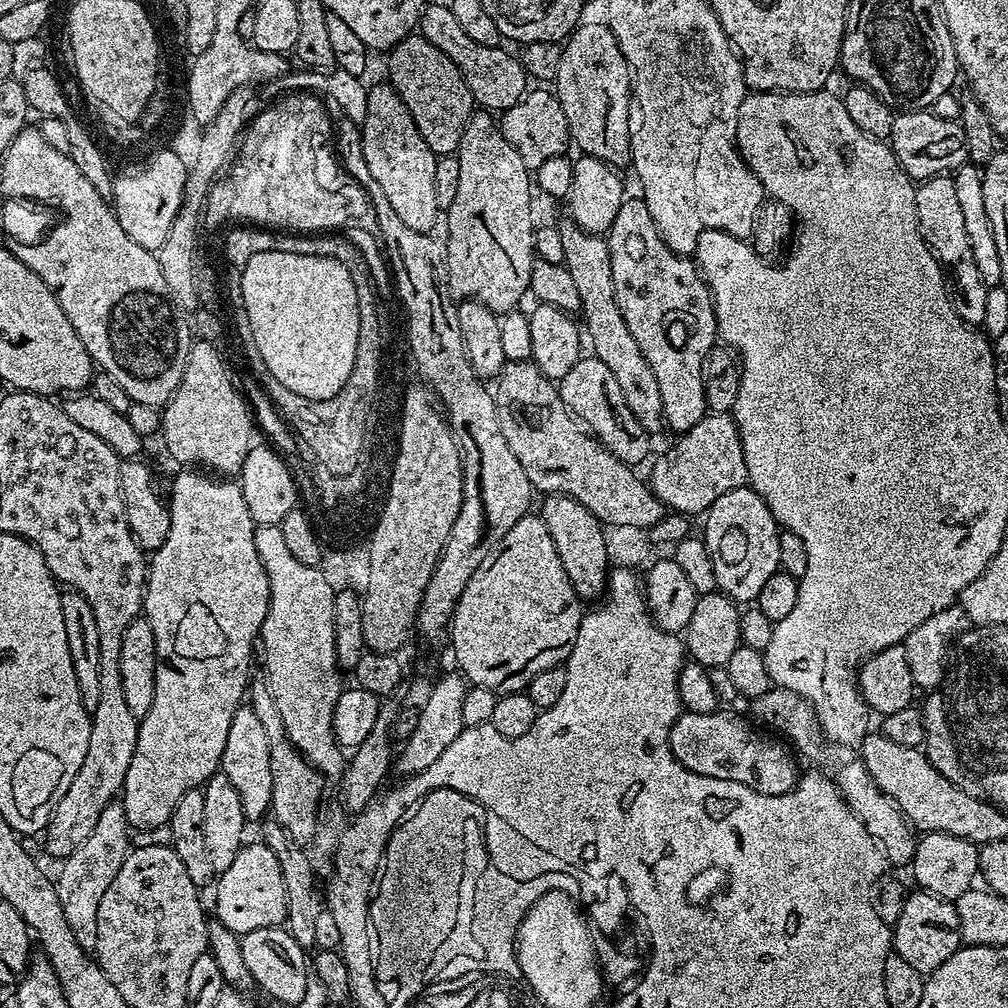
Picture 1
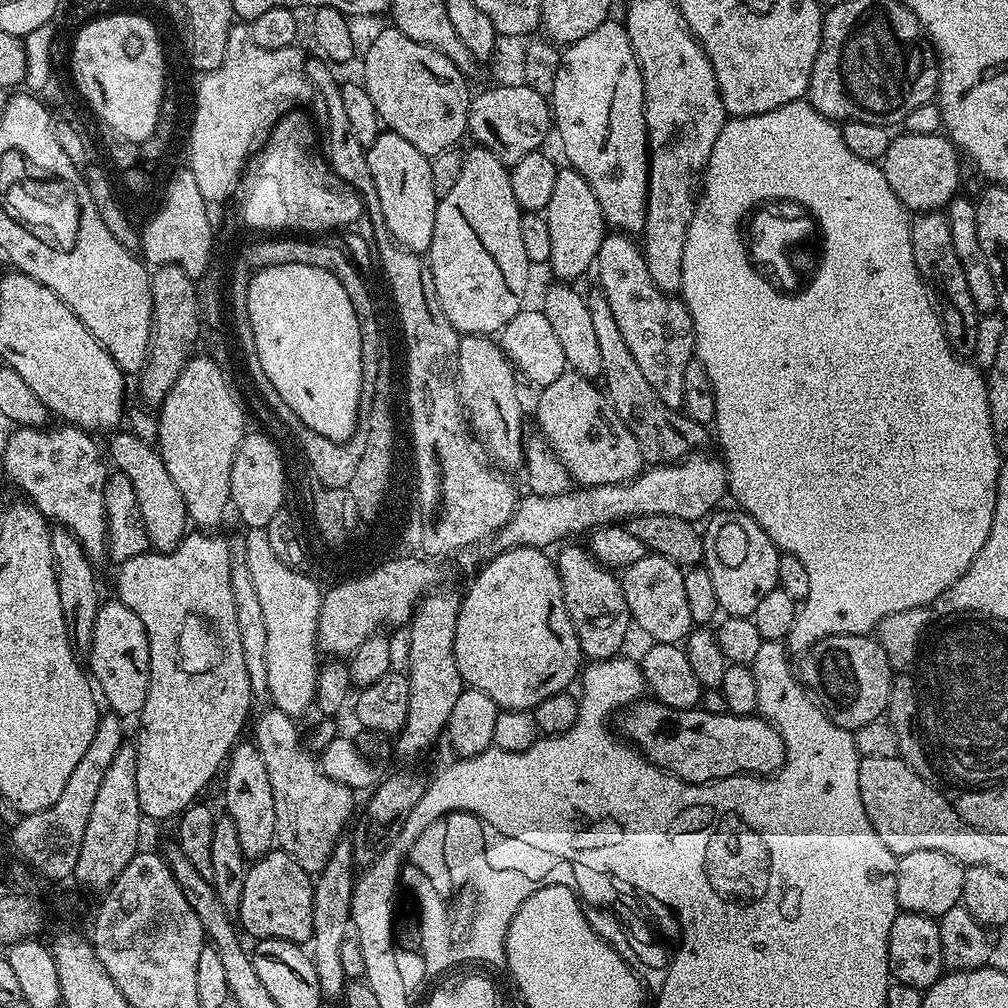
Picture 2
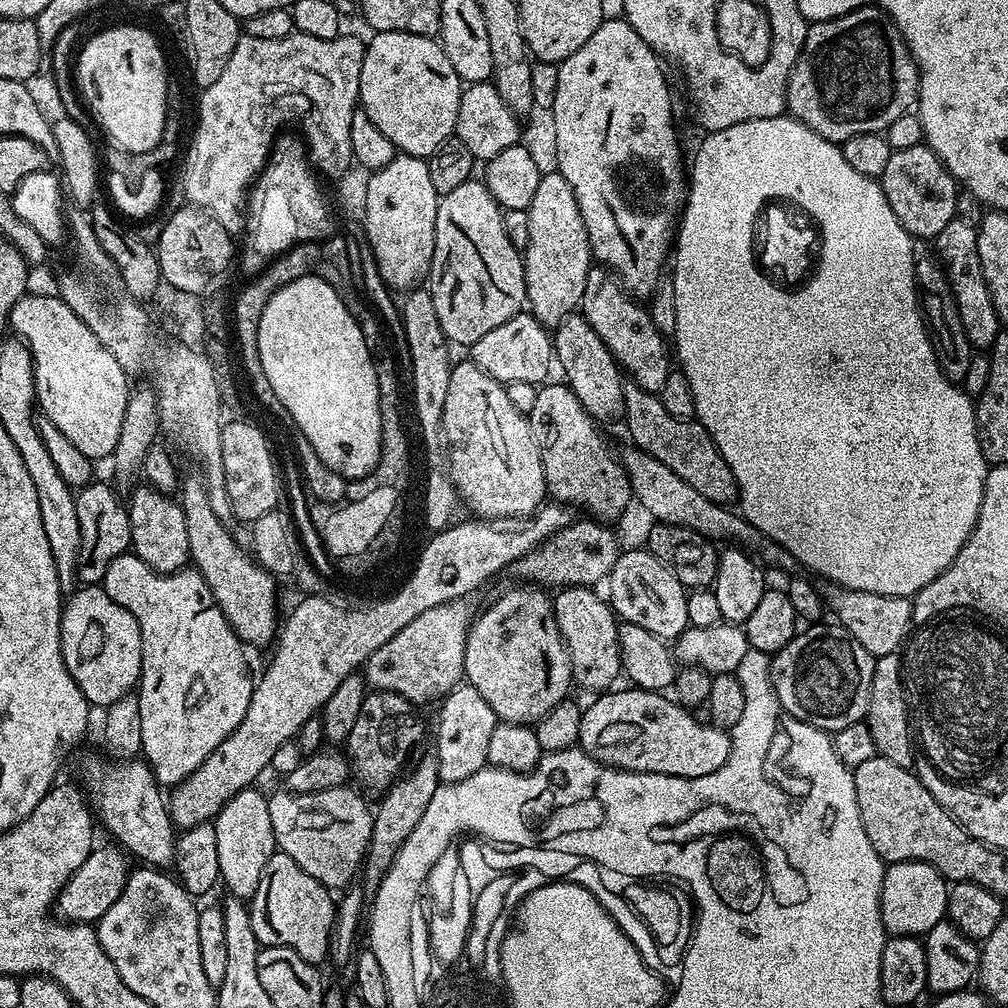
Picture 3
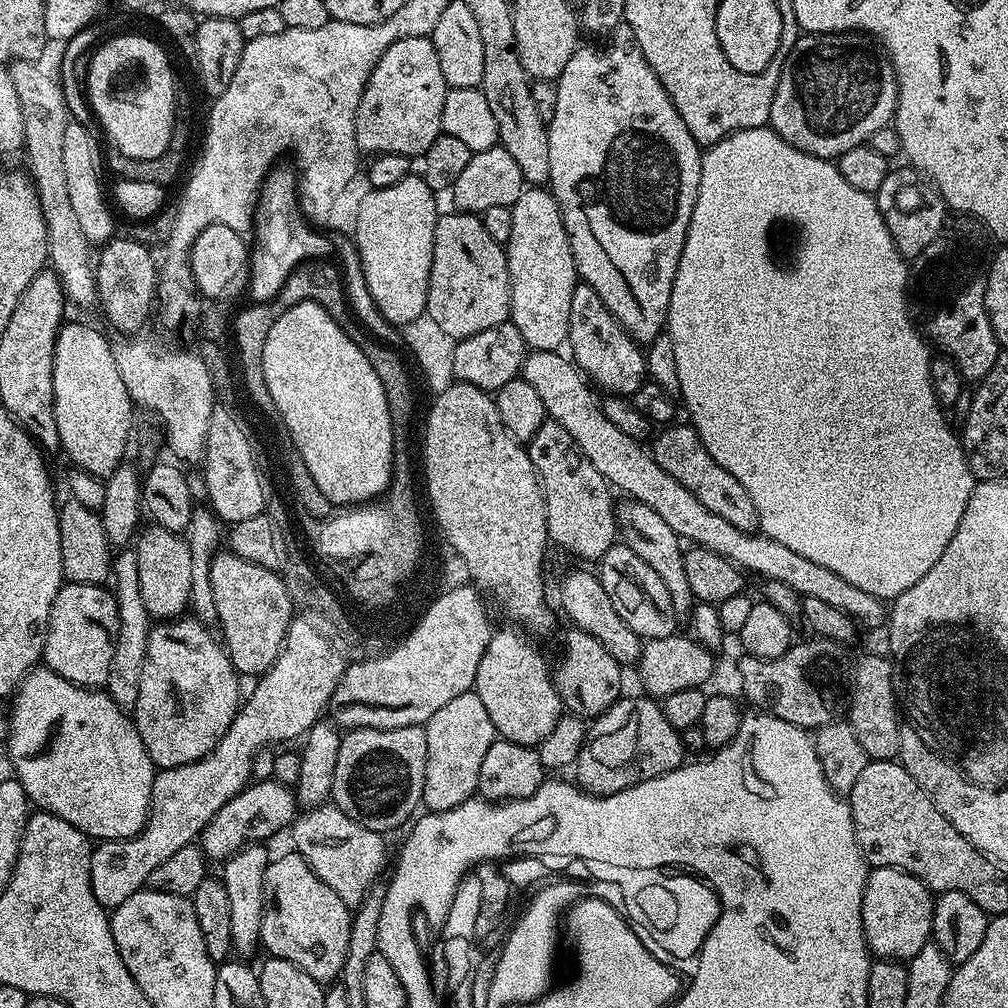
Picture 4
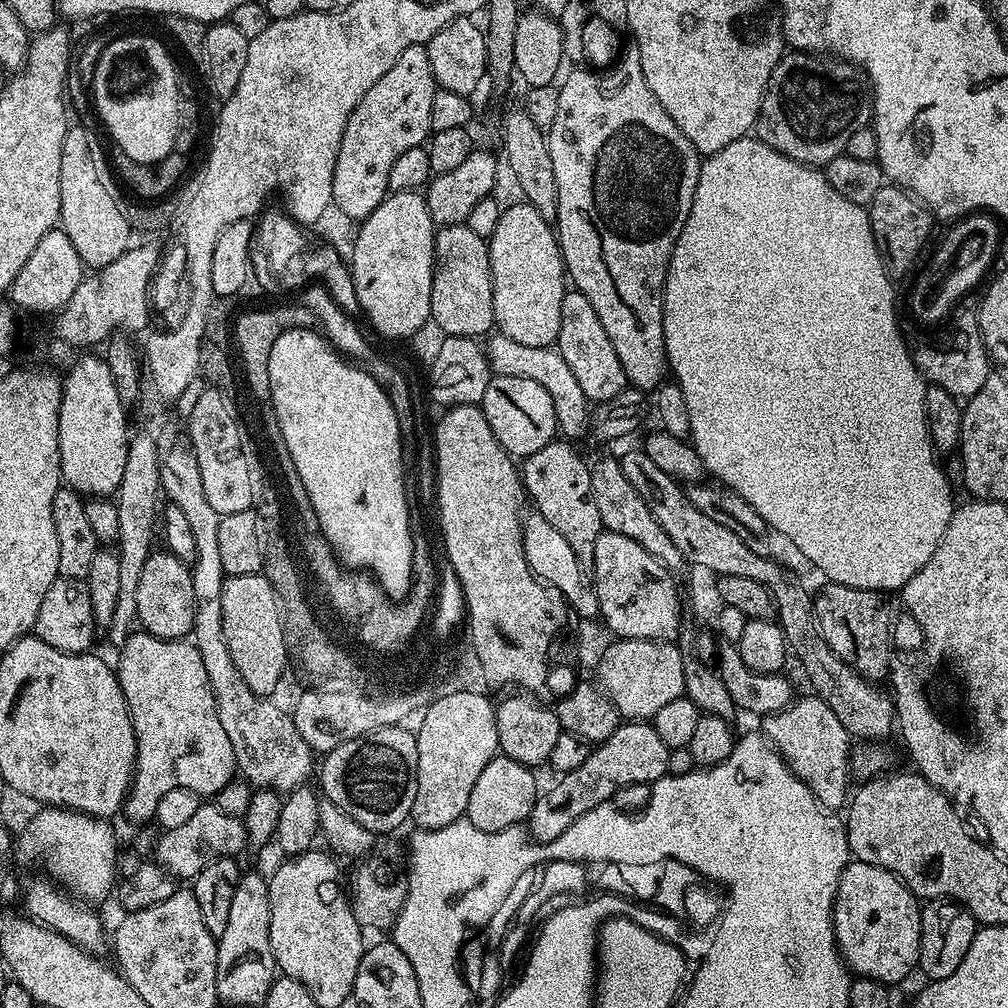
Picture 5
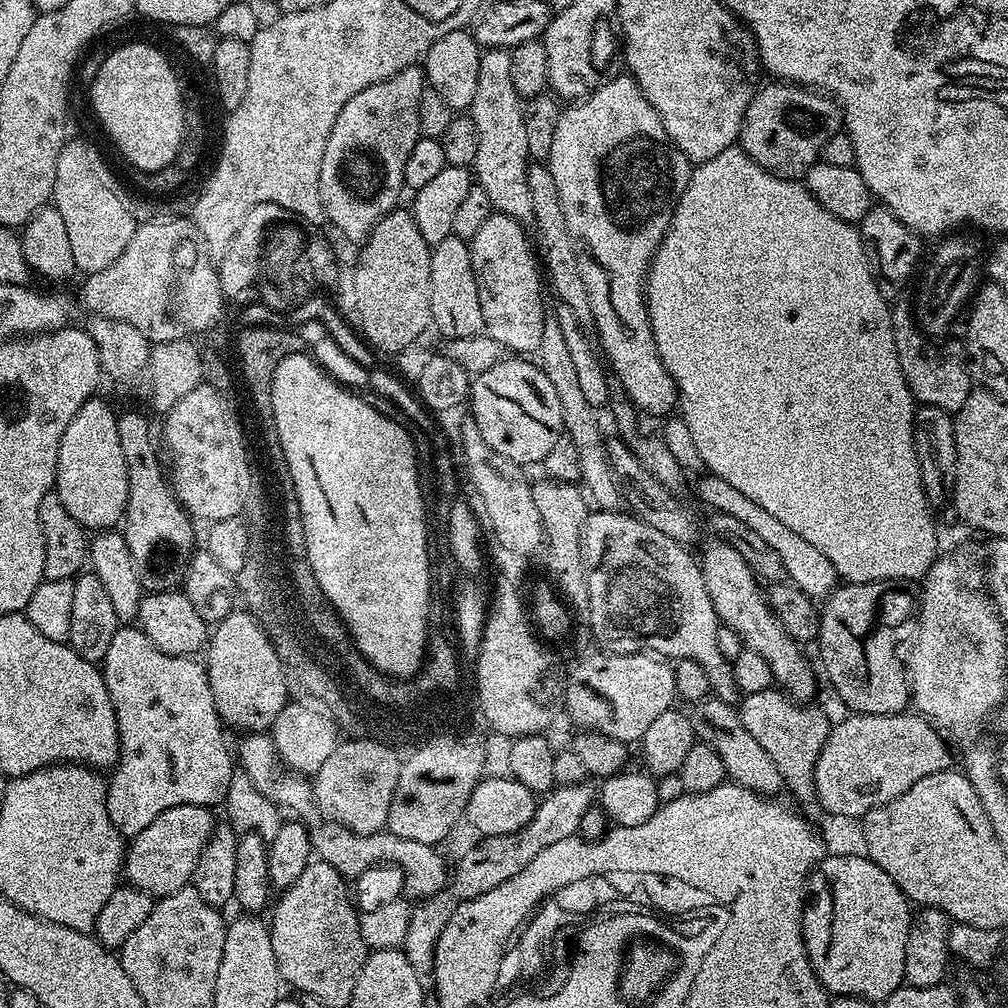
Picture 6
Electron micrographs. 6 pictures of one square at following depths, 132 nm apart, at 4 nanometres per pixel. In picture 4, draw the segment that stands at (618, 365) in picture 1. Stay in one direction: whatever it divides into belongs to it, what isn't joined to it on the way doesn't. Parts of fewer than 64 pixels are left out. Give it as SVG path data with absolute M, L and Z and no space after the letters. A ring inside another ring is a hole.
M673 422L661 427L651 437L650 451L658 466L662 466L674 482L682 482L682 486L686 486L686 490L690 490L690 494L694 494L694 498L710 510L710 514L719 514L725 522L730 522L730 526L738 526L738 530L743 532L756 532L760 527L760 515L758 510L754 510L754 502L750 502L750 494L746 494L742 482L738 482L735 472L722 470L722 466L710 458L710 450L706 450L691 423L680 423Z

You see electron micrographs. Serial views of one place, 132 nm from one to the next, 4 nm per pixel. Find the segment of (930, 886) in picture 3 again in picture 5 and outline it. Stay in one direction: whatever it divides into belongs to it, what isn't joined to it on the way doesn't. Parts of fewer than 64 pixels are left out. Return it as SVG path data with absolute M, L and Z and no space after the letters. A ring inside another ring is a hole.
M853 859L842 870L842 878L836 887L836 901L832 907L832 925L836 935L836 947L845 964L856 976L865 976L889 986L900 984L920 962L920 910L921 901L892 872Z

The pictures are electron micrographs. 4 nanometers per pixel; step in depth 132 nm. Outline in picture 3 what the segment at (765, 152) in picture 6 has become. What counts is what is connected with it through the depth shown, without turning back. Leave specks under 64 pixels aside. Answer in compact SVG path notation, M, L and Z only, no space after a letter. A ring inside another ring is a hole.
M855 8L846 14L842 14L833 20L817 20L811 25L808 37L804 43L804 48L800 51L799 58L792 68L792 73L788 79L788 106L787 111L792 119L801 120L814 134L822 134L832 144L843 145L844 141L854 138L854 134L866 134L867 132L883 133L885 128L898 118L898 114L909 111L917 103L920 95L920 69L916 66L916 59L912 57L912 51L909 50L908 44L904 41L904 35L900 28L892 21L892 17L882 8Z

